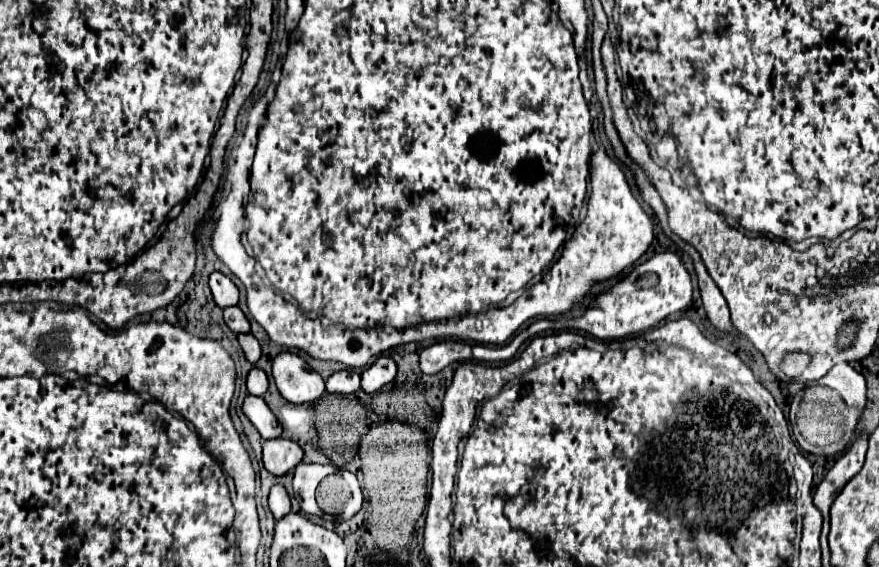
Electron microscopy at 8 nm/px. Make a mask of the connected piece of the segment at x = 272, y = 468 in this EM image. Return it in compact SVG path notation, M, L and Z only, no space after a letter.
M282 437L268 439L262 445L262 463L266 471L270 471L272 475L288 473L302 461L302 457L304 457L304 451L300 449L300 445Z

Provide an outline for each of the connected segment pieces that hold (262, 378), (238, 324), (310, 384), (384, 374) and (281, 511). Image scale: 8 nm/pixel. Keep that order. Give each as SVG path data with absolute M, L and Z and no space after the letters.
M254 367L248 373L246 385L248 385L248 393L252 393L252 395L264 395L266 389L268 389L268 377L266 377L266 373L262 369Z
M226 307L224 321L234 333L248 333L250 331L250 323L248 323L246 315L240 311L240 307Z
M280 353L272 363L272 375L280 395L290 403L310 403L326 391L324 379L294 353Z
M378 357L364 373L362 373L362 389L366 393L374 393L382 389L396 377L396 363L390 357Z
M274 485L268 495L268 507L274 515L274 519L282 519L284 515L290 513L290 497L282 485Z

